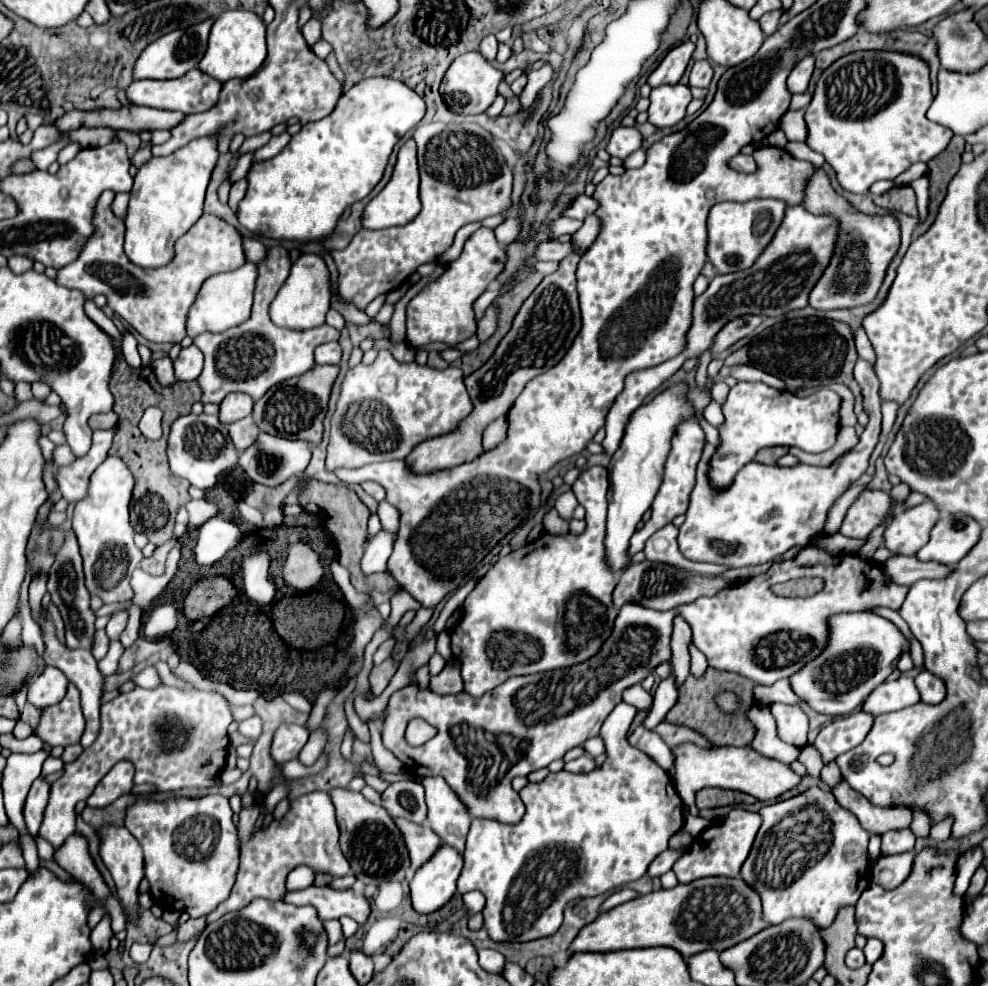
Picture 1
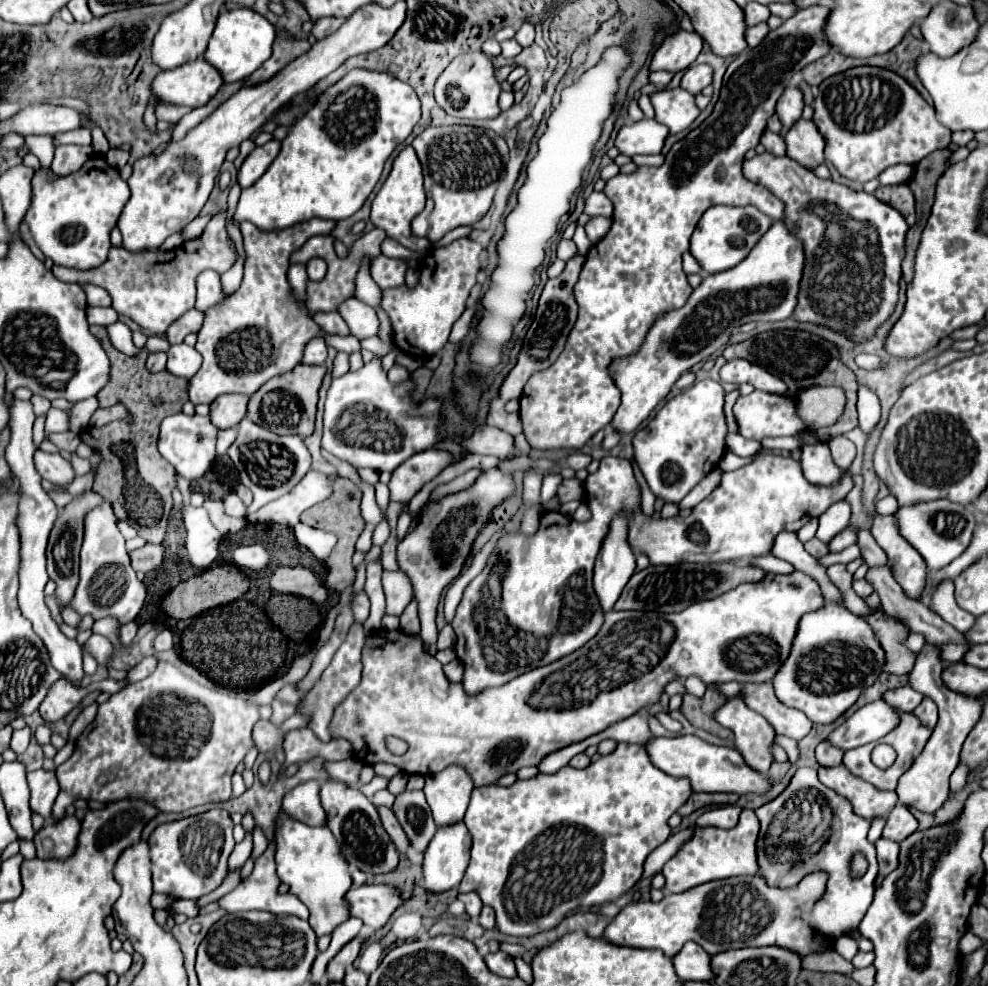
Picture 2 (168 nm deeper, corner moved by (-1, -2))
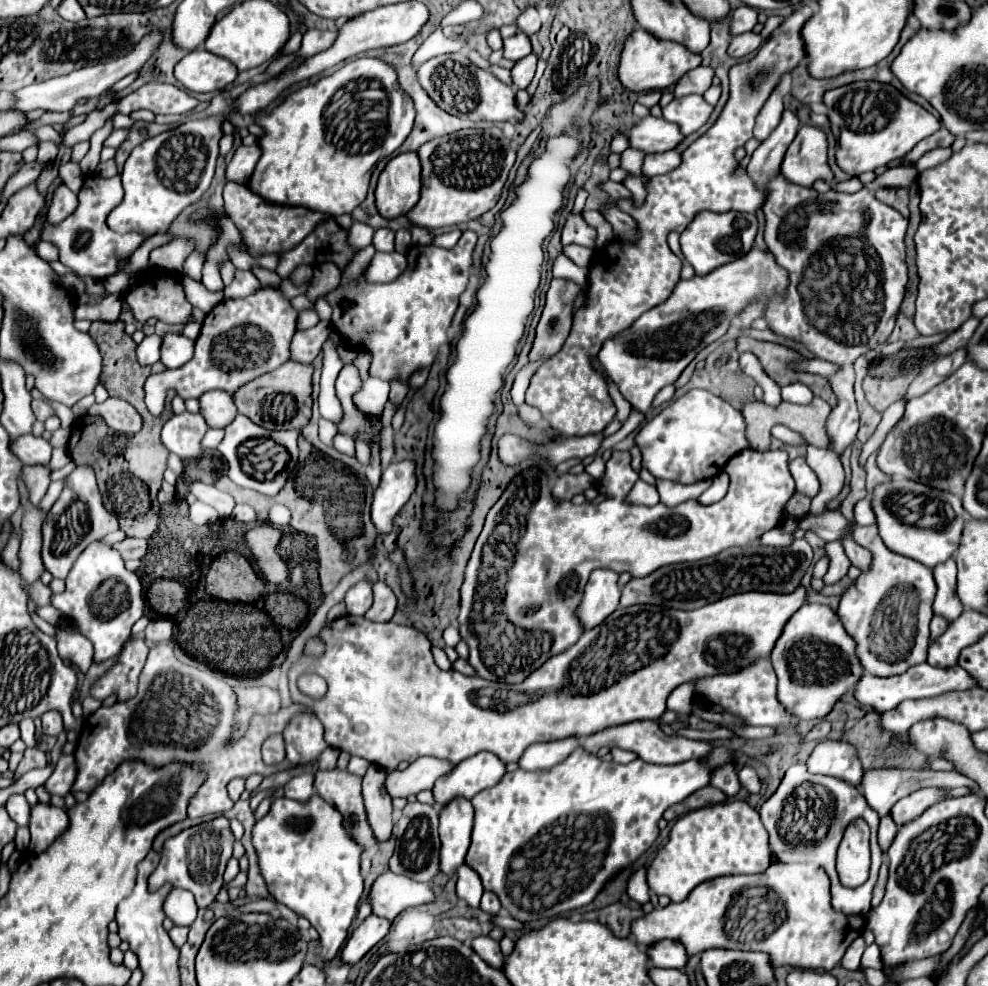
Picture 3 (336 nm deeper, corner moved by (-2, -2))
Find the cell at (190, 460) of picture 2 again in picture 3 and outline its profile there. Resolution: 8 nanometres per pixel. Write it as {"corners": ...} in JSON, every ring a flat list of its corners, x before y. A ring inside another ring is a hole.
{"corners":[[184,411,180,415,172,415,166,421,162,427,162,443,180,459,198,459,202,453,200,439,206,431,208,425,200,413]]}

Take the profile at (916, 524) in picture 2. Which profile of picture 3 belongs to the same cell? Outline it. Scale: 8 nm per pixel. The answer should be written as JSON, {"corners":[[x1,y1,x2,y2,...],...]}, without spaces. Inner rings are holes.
{"corners":[[912,479,886,481,886,483,880,483,880,485,874,487,874,491,872,491,872,507,874,507,876,527,878,527,878,533,880,533,882,541,886,543,886,547,890,551,894,551,898,555,910,557,910,559,914,559,918,563,924,563,926,567,934,567,938,563,944,563,958,549,958,541,960,541,960,535,962,535,962,527,964,527,964,521,966,521,966,513,964,513,962,501,956,495,948,493,948,491,938,491,938,489,932,489,932,487,926,487,924,483,914,483],[898,491,912,493,912,495,918,495,918,493,924,493,924,495,944,495,942,497,942,503,944,503,944,509,946,509,948,523,940,531,934,531,934,529,918,529,918,527,912,527,912,525,904,525,892,513,896,513,896,509,906,509,906,499,912,501,912,497,906,497,906,495,898,493],[888,493,894,493,894,495,888,497],[886,497,888,497,888,509,892,509,892,513,886,509]]}

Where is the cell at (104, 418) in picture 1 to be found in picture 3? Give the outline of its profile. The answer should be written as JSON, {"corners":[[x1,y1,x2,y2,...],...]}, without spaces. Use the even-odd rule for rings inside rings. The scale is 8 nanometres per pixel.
{"corners":[[106,399,104,403,94,403,88,409,90,415,102,415,110,429,126,435,134,435,142,427,142,417,138,411,122,399]]}

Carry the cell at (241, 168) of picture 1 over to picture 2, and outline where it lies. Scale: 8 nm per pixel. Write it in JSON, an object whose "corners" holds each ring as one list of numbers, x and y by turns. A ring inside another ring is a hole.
{"corners":[[199,215,197,219,193,219,193,221,185,227,185,239,191,239,191,237,199,235,199,233,203,231,203,227,209,223,209,219,212,217,213,215]]}

